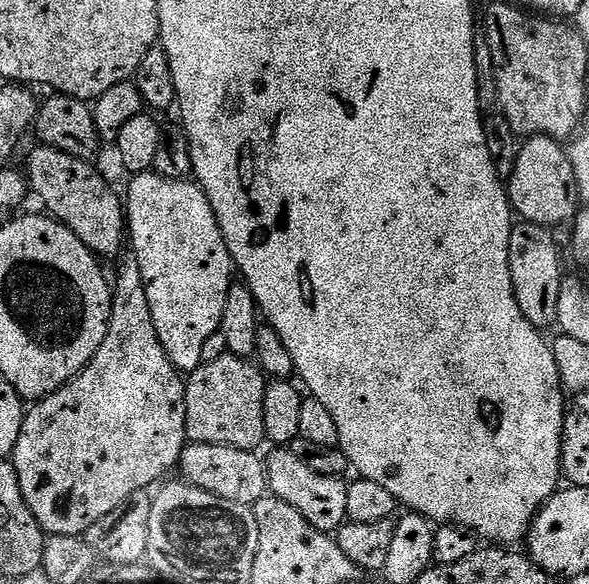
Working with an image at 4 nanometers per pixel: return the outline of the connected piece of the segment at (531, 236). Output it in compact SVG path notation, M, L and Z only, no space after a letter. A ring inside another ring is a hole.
M517 223L509 236L509 266L515 299L519 303L521 314L538 327L549 324L552 326L556 322L555 306L563 280L561 261L557 258L557 245L549 233L552 232L543 225Z

